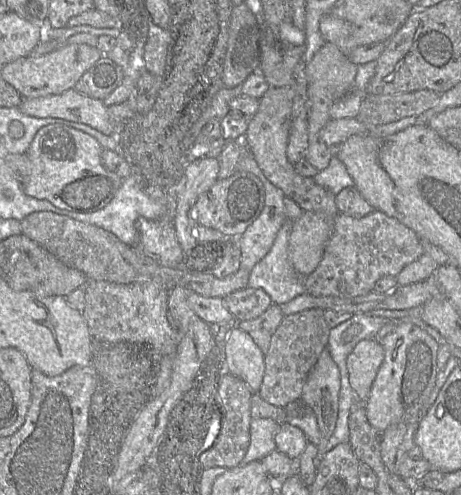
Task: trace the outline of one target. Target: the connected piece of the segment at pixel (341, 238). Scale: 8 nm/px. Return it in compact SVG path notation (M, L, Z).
M375 209L361 218L338 213L334 218L331 235L321 262L303 280L305 292L316 297L352 298L363 296L373 291L374 285L380 278L388 275L396 277L406 265L417 260L423 253L422 244L413 230L379 210Z

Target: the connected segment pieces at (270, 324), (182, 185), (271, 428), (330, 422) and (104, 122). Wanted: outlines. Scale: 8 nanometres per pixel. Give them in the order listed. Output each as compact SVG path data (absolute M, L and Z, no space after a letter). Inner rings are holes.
M272 304L257 318L244 320L237 326L248 333L265 355L269 349L271 337L281 323L284 315L279 306Z
M205 158L186 163L184 166L184 175L177 185L174 185L173 197L175 200L175 214L173 225L175 228L176 238L185 253L190 253L198 244L192 236L193 227L199 225L194 215L194 206L197 198L204 192L208 191L218 179L219 161L216 158Z
M252 418L250 424L250 445L242 464L262 460L276 450L274 436L279 424L268 418Z
M329 350L322 351L318 361L309 373L302 389L302 402L315 414L322 435L321 443L327 443L332 436L338 417L339 392L341 387L340 372Z
M75 89L44 97L23 98L20 111L37 118L61 118L91 126L106 135L115 132L102 100L90 98Z

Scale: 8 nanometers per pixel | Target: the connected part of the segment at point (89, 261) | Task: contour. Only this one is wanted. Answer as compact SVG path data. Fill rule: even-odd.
M33 212L20 221L20 227L23 235L39 244L66 266L82 272L87 281L98 280L118 284L152 281L167 287L168 291L175 286L183 286L200 296L217 298L223 298L247 287L249 271L242 267L222 279L215 277L211 272L190 272L183 267L164 267L133 246L122 243L109 231L53 212Z

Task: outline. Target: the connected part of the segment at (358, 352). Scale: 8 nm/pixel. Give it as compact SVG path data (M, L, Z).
M376 339L361 340L347 357L349 383L363 403L369 398L384 357L384 348Z

